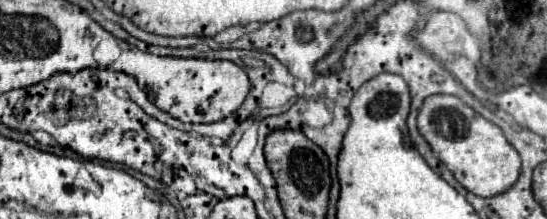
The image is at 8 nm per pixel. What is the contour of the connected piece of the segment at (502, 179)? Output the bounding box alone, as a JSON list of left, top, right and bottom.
[417,94,521,198]

